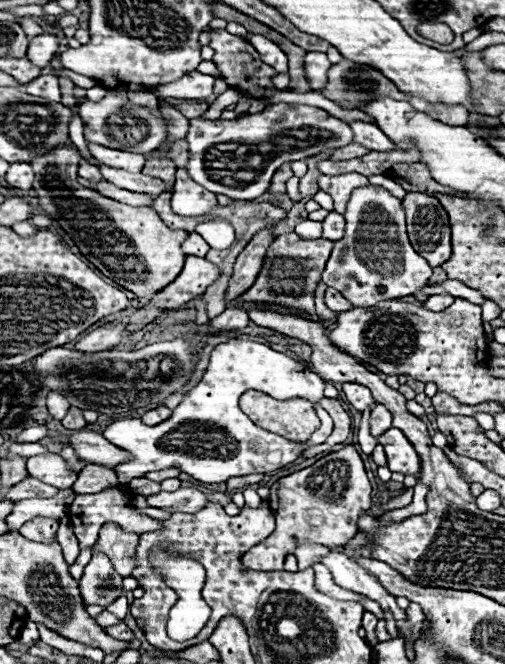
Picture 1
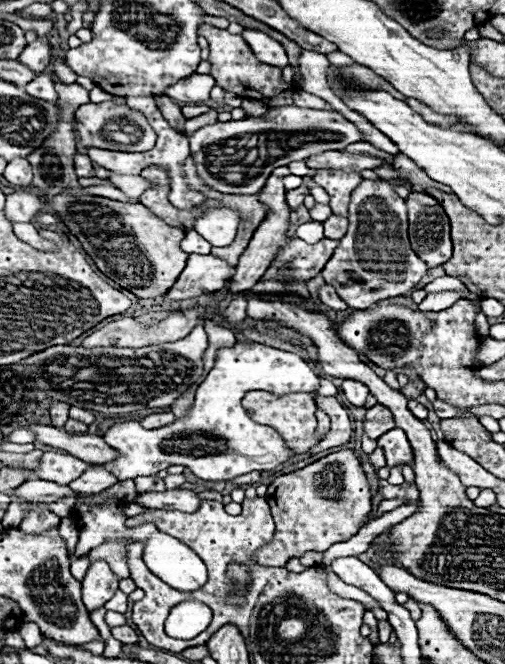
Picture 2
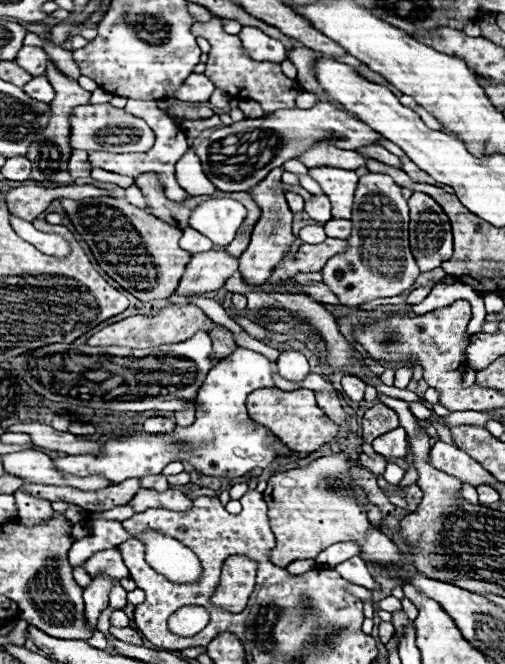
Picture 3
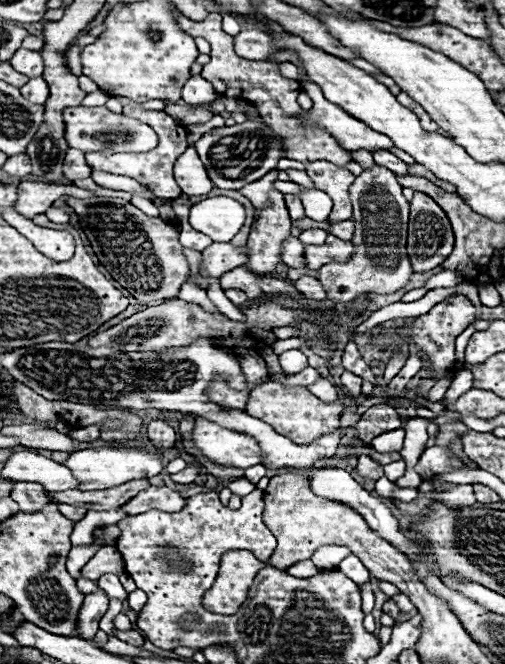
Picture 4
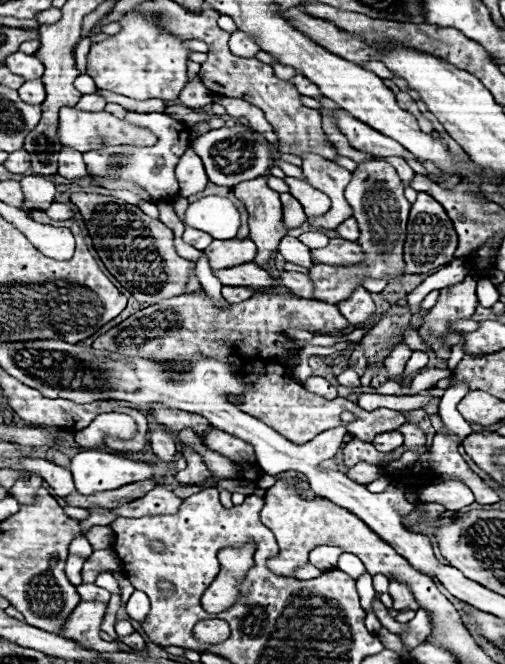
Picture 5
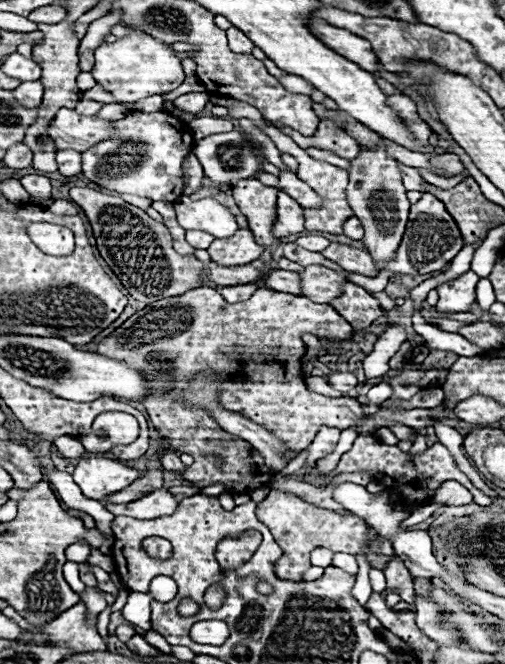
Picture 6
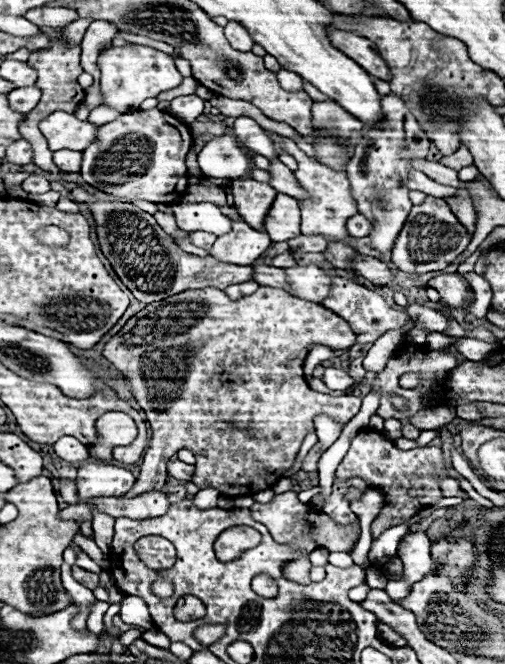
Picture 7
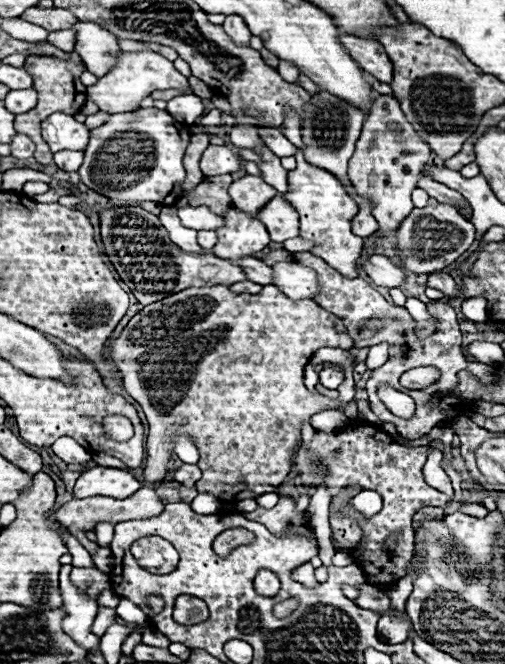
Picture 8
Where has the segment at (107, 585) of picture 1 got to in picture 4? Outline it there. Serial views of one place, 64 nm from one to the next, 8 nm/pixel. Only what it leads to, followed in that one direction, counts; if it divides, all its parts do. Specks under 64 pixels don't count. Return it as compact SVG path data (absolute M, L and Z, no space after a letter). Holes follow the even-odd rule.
M102 590L84 598L76 620L76 632L78 636L82 636L82 640L94 642L94 636L98 632L98 622L106 614L106 610L108 610L108 596Z

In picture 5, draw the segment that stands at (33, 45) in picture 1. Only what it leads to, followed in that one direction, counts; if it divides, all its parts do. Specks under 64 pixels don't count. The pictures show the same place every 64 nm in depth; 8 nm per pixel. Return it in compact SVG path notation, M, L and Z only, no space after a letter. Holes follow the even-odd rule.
M14 52L6 58L6 66L10 68L12 74L22 76L24 80L36 80L42 76L44 66L38 58L34 58L32 54L24 54L24 52Z

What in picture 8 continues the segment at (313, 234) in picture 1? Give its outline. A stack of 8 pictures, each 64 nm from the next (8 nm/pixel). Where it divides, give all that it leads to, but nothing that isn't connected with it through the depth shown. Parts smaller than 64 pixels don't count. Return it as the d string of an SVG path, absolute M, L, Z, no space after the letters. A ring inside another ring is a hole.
M290 238L290 240L284 240L284 250L288 250L290 254L294 252L300 252L300 250L310 250L312 244L302 240L302 238Z

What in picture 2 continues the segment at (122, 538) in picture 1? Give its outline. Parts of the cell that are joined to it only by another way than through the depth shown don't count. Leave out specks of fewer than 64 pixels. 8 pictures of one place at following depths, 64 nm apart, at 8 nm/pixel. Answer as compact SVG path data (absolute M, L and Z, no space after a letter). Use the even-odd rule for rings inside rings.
M120 542L120 544L102 544L98 548L94 548L94 552L90 552L90 562L94 560L106 560L106 564L110 564L110 570L118 576L118 578L128 578L128 564L126 564L126 546L128 542Z

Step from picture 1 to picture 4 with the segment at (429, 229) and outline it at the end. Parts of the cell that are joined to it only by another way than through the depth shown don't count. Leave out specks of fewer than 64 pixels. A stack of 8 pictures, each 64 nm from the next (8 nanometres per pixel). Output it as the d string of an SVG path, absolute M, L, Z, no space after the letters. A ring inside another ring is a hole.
M414 192L414 198L410 202L410 222L408 222L408 256L412 262L414 272L428 272L436 266L440 266L454 248L454 232L452 226L442 212L442 208L424 192Z

